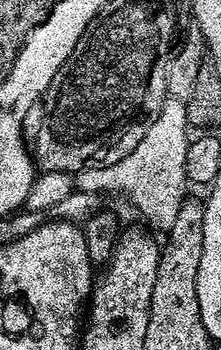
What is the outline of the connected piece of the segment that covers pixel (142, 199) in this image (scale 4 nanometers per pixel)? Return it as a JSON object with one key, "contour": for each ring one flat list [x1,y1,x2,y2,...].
{"contour":[[166,97,161,111,150,118,147,130,142,130,137,147,120,161,112,161,96,169,83,169,74,174,74,188,81,192,124,193,159,231,166,231,177,219,177,211,189,189,185,175,185,159,189,144,187,103,176,97]]}

